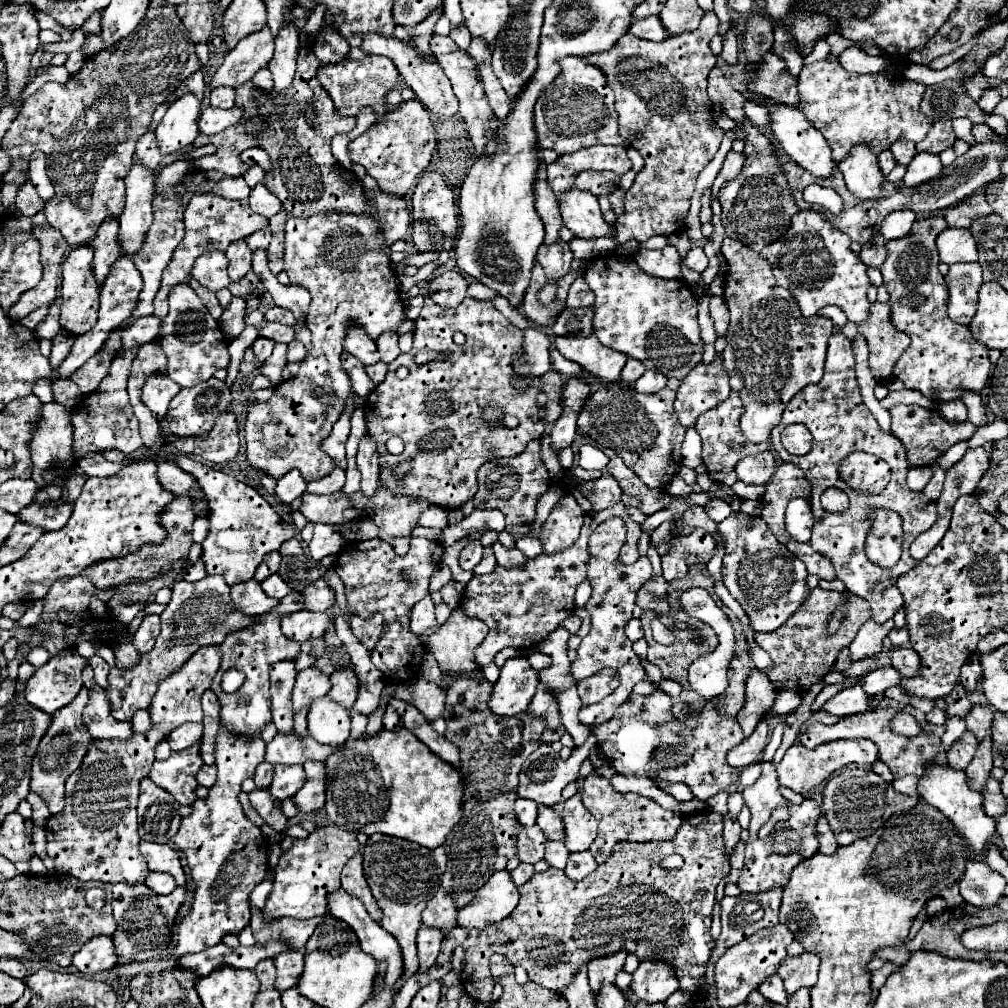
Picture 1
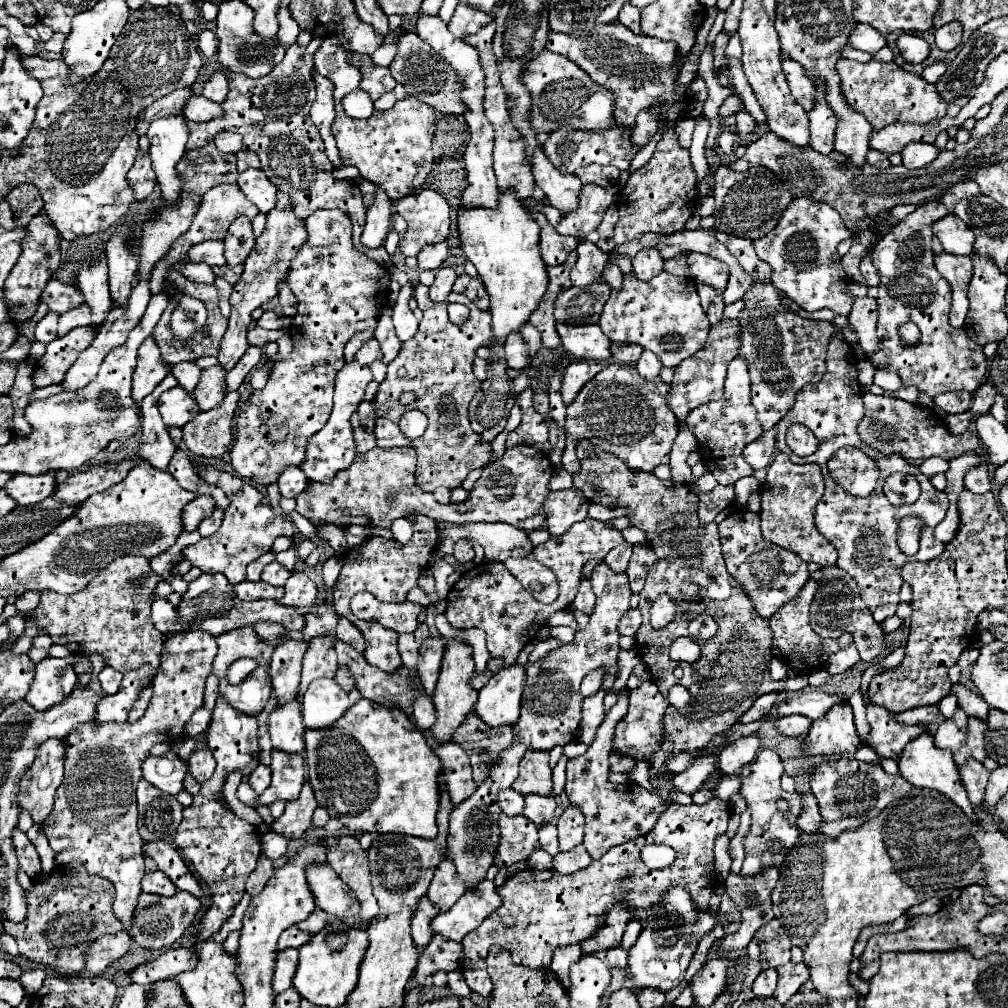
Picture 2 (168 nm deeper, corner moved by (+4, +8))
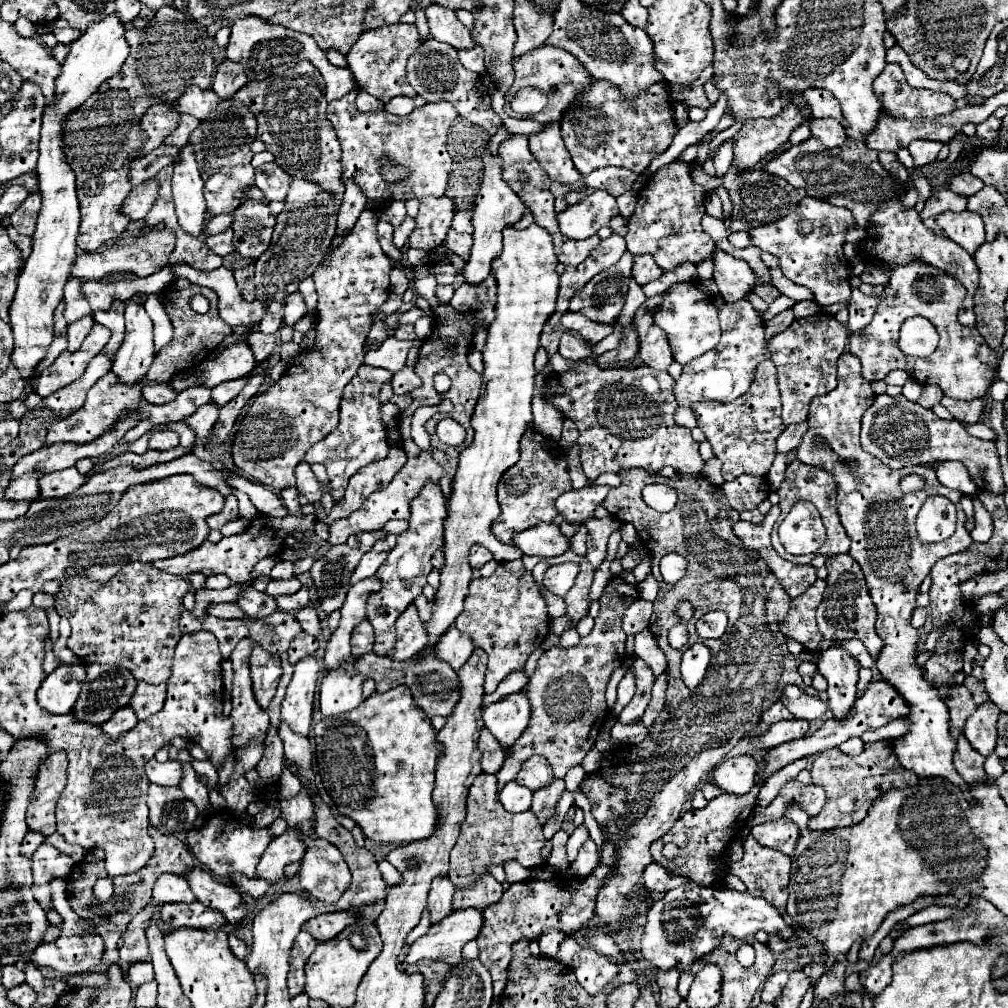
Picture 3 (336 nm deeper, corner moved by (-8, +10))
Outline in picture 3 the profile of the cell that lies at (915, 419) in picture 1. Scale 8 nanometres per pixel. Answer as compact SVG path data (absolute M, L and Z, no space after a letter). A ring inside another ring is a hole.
M882 394L874 398L874 404L862 416L860 444L868 454L880 458L894 470L918 464L932 466L944 460L958 460L968 468L970 478L980 490L990 490L994 494L1004 492L1000 458L994 442L970 436L960 422L942 420L932 410L922 408L920 404L910 402L904 396L892 398L888 394Z

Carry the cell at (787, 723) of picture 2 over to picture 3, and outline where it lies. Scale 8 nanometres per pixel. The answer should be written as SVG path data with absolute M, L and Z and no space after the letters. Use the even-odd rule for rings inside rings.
M788 720L788 722L776 722L772 724L762 736L752 740L752 746L758 750L770 750L778 744L796 740L800 736L808 734L808 722L806 720Z

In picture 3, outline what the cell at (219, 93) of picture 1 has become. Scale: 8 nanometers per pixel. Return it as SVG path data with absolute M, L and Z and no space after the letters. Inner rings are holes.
M224 60L216 70L216 76L212 80L212 90L220 98L228 98L228 96L236 94L246 82L248 82L248 78L244 74L244 66L236 64L232 60Z

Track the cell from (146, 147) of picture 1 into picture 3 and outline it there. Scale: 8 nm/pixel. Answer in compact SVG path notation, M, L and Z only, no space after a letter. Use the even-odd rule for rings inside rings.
M142 182L138 186L132 186L120 212L124 212L124 216L128 216L130 220L142 220L148 214L148 210L152 208L156 196L158 196L156 182Z

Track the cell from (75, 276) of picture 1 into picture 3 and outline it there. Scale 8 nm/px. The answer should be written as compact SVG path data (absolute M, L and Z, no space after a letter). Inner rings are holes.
M88 316L68 324L68 350L76 352L80 348L80 344L84 342L84 338L88 336L92 326L94 326L94 318L88 318Z

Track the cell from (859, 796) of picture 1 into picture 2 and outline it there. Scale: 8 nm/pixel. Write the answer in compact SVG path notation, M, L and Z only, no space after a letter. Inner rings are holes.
M840 758L834 764L820 764L814 768L810 778L812 794L818 800L822 826L820 832L836 838L844 830L860 828L864 822L876 818L892 800L906 796L912 790L912 784L906 782L902 776L890 776L878 764L858 762L854 758Z

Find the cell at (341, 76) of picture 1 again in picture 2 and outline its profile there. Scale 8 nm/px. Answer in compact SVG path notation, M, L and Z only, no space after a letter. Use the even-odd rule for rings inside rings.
M390 36L370 58L372 58L374 66L388 66L394 56L396 56L396 46L394 46L394 38Z

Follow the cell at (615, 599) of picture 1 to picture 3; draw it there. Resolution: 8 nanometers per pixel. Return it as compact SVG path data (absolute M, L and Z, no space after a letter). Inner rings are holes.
M614 576L600 596L602 608L596 616L594 630L572 648L552 646L540 656L536 670L526 686L526 696L532 710L530 724L524 730L524 734L516 740L516 744L510 748L512 756L496 774L498 788L514 780L522 762L534 754L546 756L550 760L556 778L564 778L572 766L578 766L584 760L588 750L594 746L596 736L608 716L608 706L604 698L606 684L614 668L618 668L624 662L626 634L622 630L620 620L624 610L632 602L636 602L636 598L638 590L626 584L620 576Z

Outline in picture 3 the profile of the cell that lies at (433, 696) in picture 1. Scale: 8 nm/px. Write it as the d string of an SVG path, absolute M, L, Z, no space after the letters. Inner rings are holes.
M448 628L448 632L440 638L438 646L436 646L436 658L448 662L454 670L460 670L460 666L470 658L470 654L474 652L476 644L472 642L472 638L468 634L458 632L458 628Z

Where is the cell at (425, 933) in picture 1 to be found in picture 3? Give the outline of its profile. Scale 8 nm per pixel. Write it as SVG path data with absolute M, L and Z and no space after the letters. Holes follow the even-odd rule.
M438 876L432 882L432 890L428 896L428 910L432 914L432 922L440 922L448 912L452 912L452 896L456 886L448 880L448 876Z

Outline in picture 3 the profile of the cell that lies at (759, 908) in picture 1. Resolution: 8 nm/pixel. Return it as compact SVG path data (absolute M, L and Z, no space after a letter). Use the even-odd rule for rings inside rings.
M748 832L744 840L744 856L740 862L730 864L730 874L738 876L752 896L766 898L768 902L784 900L790 880L790 856L760 846Z

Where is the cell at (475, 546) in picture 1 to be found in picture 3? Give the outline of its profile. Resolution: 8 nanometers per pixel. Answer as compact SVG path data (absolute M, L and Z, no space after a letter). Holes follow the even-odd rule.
M476 544L472 550L470 550L470 566L472 568L482 568L486 562L490 562L494 556L490 550L486 550L484 546Z

